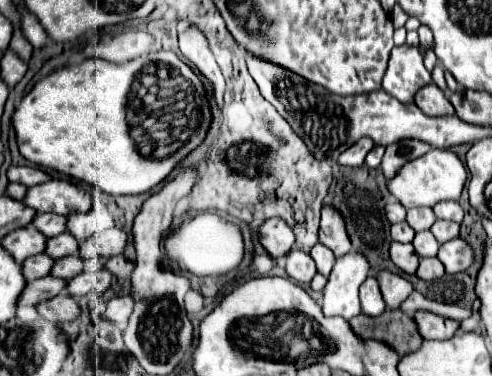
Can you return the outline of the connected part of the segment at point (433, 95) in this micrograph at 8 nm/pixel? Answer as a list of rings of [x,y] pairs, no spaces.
[[[434,83],[424,85],[424,87],[416,93],[414,103],[416,103],[424,113],[428,113],[428,115],[432,115],[432,117],[454,115],[452,103],[448,101],[448,97],[446,97]]]

